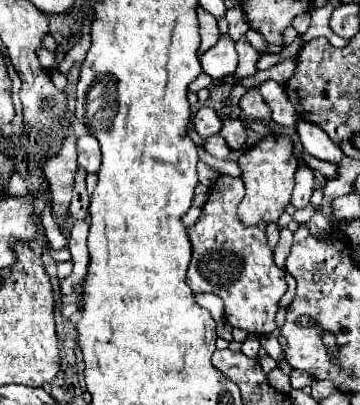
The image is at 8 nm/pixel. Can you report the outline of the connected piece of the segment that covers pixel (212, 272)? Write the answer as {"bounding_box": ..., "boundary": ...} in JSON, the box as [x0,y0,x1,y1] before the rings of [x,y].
{"bounding_box":[188,175,286,335],"boundary":[[[220,175],[210,189],[200,219],[188,227],[192,241],[192,261],[188,285],[194,293],[216,293],[224,301],[224,317],[232,327],[248,333],[268,335],[276,329],[274,317],[278,301],[286,293],[284,269],[276,267],[266,239],[266,225],[244,227],[236,207],[244,197],[244,183],[238,177]]]}

